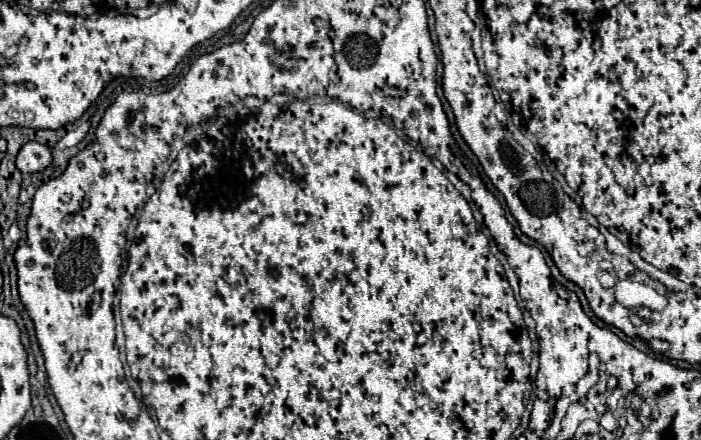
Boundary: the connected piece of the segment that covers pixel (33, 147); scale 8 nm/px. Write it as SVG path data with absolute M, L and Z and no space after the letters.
M27 142L17 154L17 168L21 172L43 172L53 162L51 150L39 142Z

